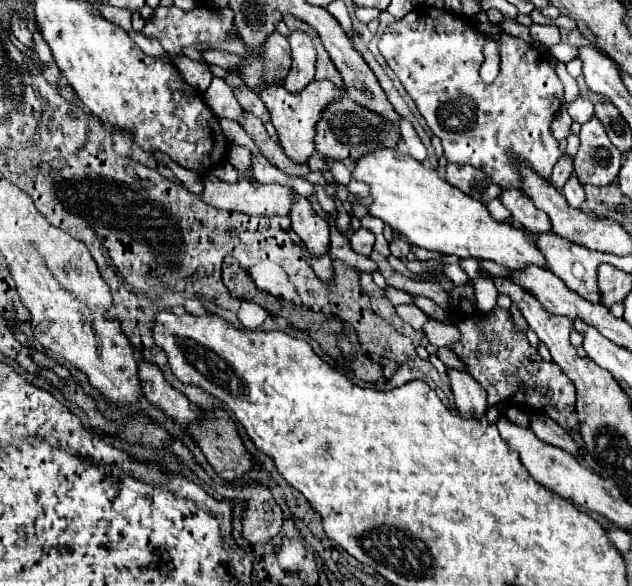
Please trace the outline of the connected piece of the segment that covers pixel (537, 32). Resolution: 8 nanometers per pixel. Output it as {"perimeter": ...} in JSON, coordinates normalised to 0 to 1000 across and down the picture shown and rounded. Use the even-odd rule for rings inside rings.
{"perimeter":[[[839,43],[839,60],[845,70],[870,80],[877,73],[886,73],[886,56],[880,43]]]}

